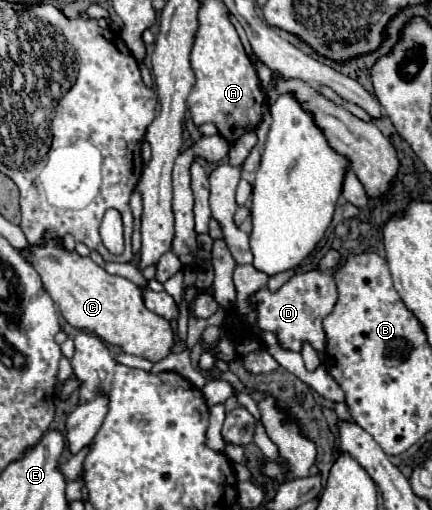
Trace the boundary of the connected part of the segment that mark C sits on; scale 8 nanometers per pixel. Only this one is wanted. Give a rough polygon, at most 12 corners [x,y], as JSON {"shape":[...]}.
{"shape":[[48,237],[20,255],[62,317],[158,363],[170,323],[132,281]]}

